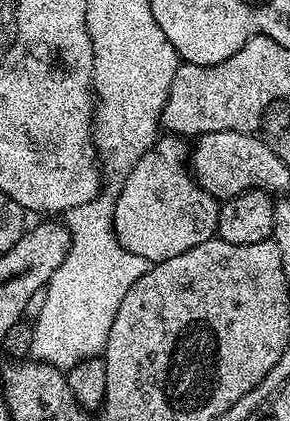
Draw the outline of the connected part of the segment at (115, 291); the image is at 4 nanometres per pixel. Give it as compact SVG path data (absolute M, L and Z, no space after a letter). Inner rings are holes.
M99 193L88 204L65 211L64 225L70 229L68 256L64 256L64 264L51 276L44 291L44 308L32 322L34 335L29 357L63 372L105 351L112 320L116 320L116 312L124 296L128 296L128 288L152 265L144 256L128 252L118 243L114 232L116 198L113 193L106 193Z

